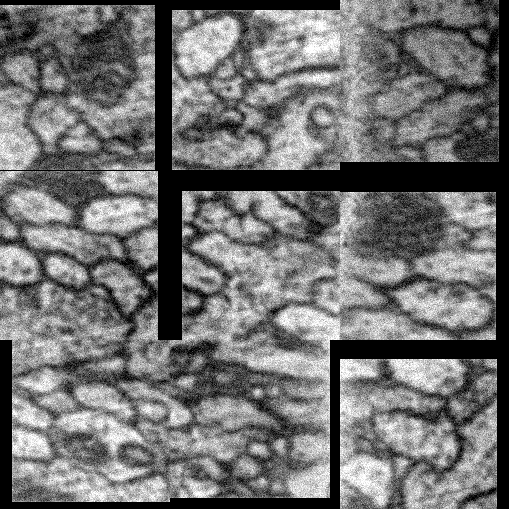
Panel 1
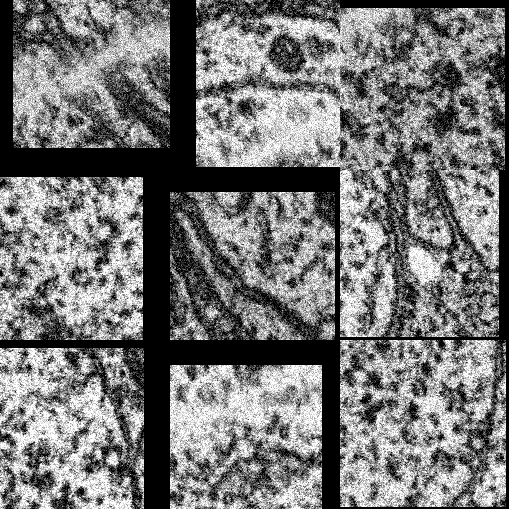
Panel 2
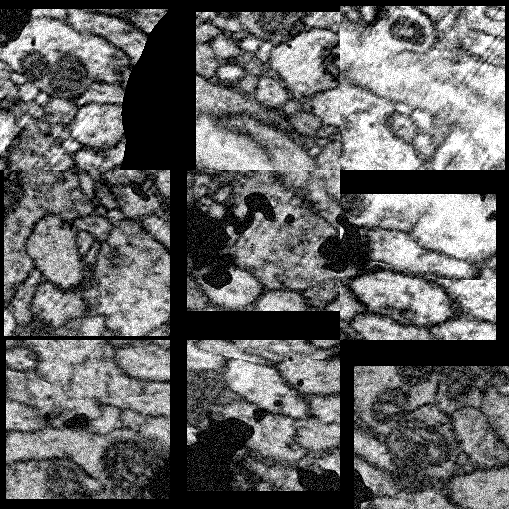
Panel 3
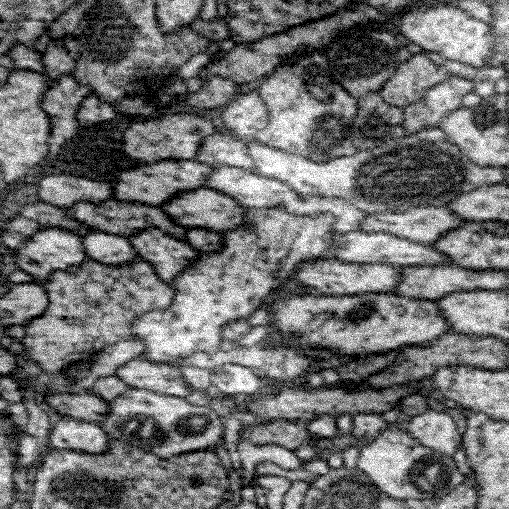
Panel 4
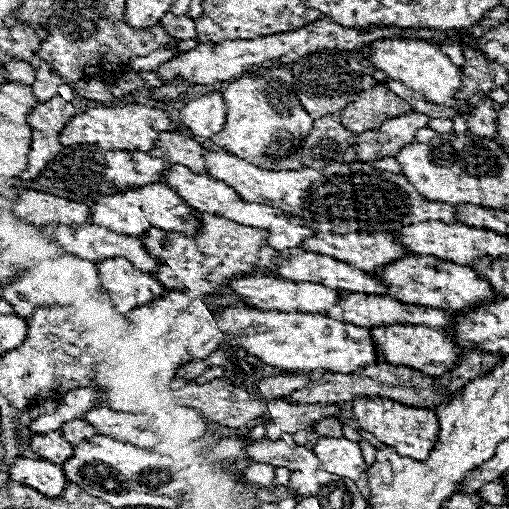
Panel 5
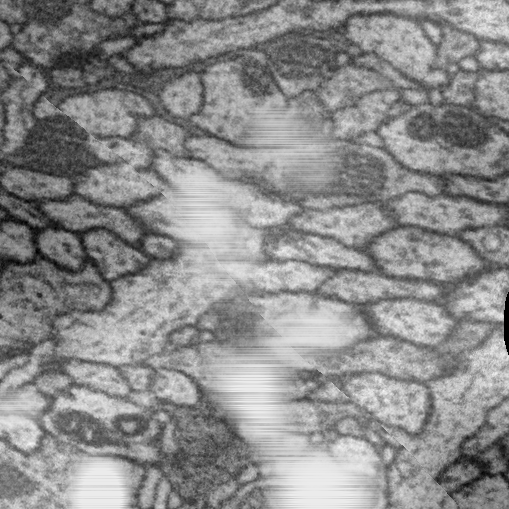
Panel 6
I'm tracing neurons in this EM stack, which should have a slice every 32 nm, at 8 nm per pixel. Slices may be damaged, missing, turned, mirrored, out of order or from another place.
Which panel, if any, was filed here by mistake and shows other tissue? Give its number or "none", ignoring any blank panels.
2

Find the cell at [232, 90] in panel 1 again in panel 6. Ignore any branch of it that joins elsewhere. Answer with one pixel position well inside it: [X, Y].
[155, 11]

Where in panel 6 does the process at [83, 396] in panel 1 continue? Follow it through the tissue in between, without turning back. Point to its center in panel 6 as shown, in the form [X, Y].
[103, 377]

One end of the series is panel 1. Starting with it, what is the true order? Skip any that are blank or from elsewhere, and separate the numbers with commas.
1, 3, 4, 5, 6

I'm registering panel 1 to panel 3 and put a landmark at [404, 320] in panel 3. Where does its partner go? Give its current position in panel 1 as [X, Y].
[462, 287]

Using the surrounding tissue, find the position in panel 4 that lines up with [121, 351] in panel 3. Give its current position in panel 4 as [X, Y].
[295, 275]

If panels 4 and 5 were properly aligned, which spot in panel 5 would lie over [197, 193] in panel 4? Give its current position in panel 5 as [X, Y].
[142, 185]

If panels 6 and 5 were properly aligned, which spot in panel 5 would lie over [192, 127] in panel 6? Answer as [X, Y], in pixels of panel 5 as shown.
[214, 146]

